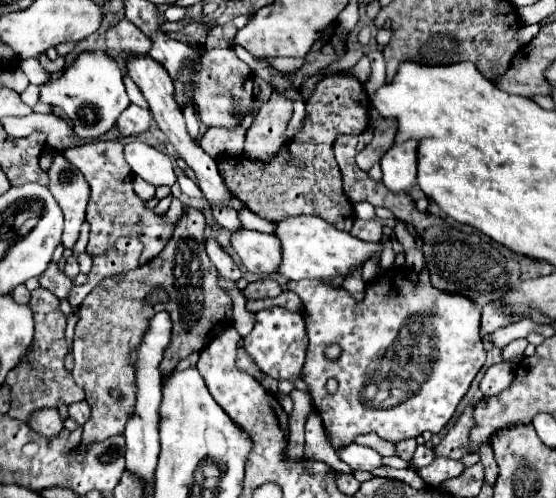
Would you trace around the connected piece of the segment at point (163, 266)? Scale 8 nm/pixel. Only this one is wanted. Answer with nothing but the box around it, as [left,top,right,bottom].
[71,207,233,445]

